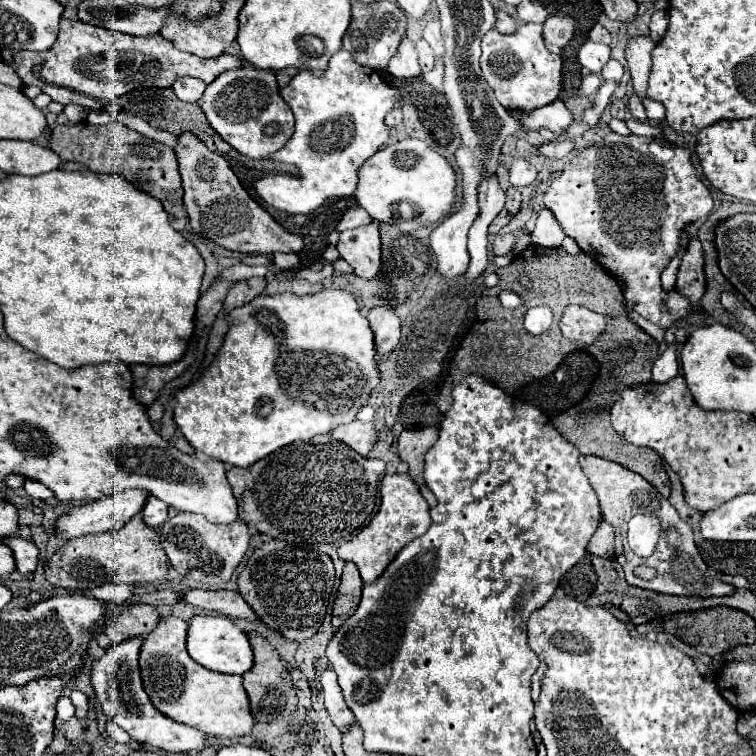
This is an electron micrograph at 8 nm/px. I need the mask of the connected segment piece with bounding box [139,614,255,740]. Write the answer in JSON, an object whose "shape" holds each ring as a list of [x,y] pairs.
{"shape":[[[161,616],[161,622],[153,634],[143,642],[139,666],[143,688],[149,694],[153,706],[167,718],[205,732],[213,738],[235,740],[251,734],[253,714],[249,710],[249,698],[241,684],[241,676],[211,672],[201,664],[193,662],[185,650],[187,622],[179,616]]]}

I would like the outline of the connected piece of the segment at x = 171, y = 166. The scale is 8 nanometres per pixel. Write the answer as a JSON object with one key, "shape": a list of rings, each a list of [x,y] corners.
{"shape":[[[111,120],[105,126],[93,126],[89,122],[55,126],[51,130],[49,144],[61,156],[63,162],[81,162],[93,172],[123,176],[129,182],[137,184],[147,194],[151,194],[153,198],[157,198],[169,216],[173,218],[187,216],[183,208],[183,188],[173,148],[159,144],[135,130],[129,130],[117,120]]]}

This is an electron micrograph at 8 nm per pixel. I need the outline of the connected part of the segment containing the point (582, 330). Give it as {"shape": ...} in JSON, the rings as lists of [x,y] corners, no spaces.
{"shape":[[[572,304],[565,308],[559,328],[563,336],[577,340],[577,342],[591,344],[597,338],[597,334],[603,330],[605,324],[607,324],[605,316],[583,306]]]}

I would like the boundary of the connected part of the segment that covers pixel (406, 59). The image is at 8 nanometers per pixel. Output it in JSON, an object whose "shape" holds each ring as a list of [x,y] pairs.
{"shape":[[[403,38],[397,54],[391,58],[389,72],[395,78],[413,78],[421,74],[421,68],[417,62],[417,50],[409,38]]]}

